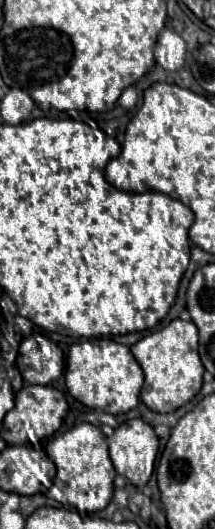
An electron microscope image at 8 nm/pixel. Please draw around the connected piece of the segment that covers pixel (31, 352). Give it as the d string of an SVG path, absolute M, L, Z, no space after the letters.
M38 331L20 342L16 365L26 383L48 385L63 375L65 356L56 343Z

